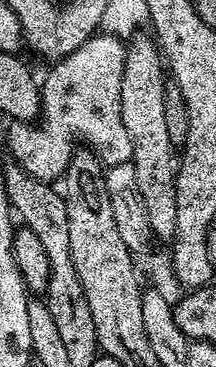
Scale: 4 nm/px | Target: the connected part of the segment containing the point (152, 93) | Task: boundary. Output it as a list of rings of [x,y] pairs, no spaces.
[[[135,35],[126,42],[127,54],[123,57],[123,73],[121,83],[121,117],[125,119],[125,131],[129,131],[133,151],[130,163],[137,171],[137,191],[141,191],[141,203],[145,203],[145,215],[149,215],[149,227],[155,232],[160,242],[170,242],[177,231],[177,175],[178,164],[171,165],[171,156],[176,156],[176,146],[169,139],[169,131],[165,131],[165,91],[168,82],[165,80],[165,61],[161,50],[150,36]]]

